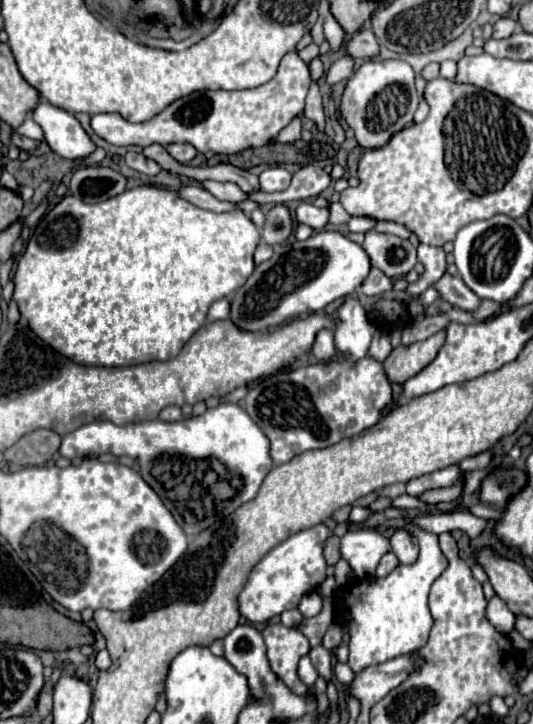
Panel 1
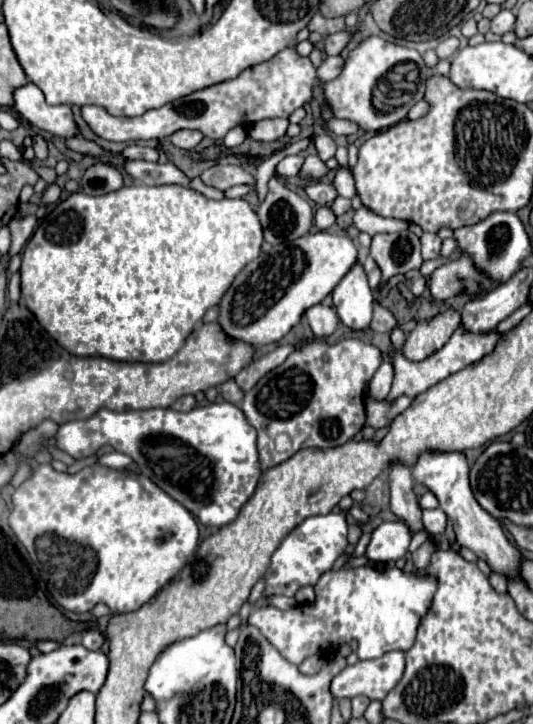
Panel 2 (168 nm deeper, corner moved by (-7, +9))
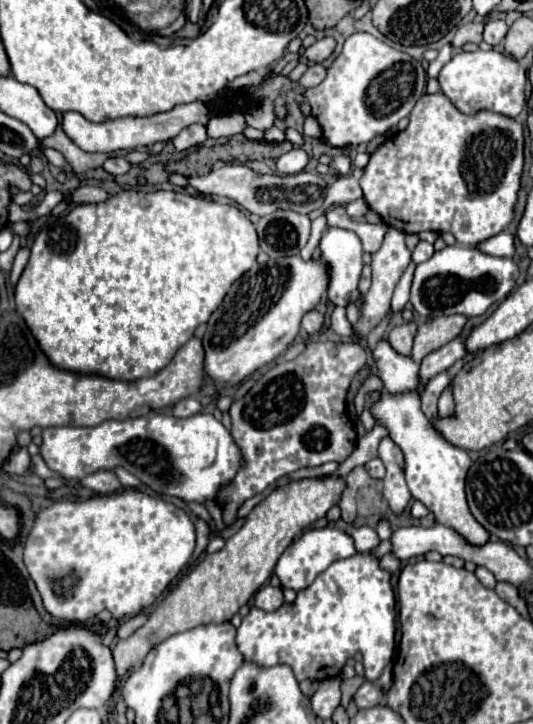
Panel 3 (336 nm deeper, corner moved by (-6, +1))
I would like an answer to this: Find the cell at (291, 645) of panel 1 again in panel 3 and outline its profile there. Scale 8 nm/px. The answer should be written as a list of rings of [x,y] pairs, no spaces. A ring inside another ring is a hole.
[[[357,552],[351,558],[333,562],[323,574],[315,578],[315,582],[297,592],[295,602],[283,604],[275,612],[265,612],[257,606],[251,606],[249,614],[243,618],[241,628],[237,630],[237,648],[241,648],[241,654],[247,662],[253,662],[261,668],[277,666],[277,664],[289,664],[293,668],[293,674],[297,682],[301,680],[325,680],[327,676],[337,676],[347,658],[355,656],[355,652],[363,654],[363,666],[365,666],[365,678],[369,682],[379,680],[383,668],[389,664],[393,650],[395,650],[395,592],[391,588],[391,574],[379,566],[379,558],[371,552]]]

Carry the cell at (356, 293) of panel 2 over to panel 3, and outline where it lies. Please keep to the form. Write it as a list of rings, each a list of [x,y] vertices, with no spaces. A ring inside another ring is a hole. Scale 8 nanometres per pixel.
[[[327,226],[319,240],[319,250],[321,250],[321,260],[327,266],[327,276],[329,276],[329,286],[327,286],[327,296],[335,306],[347,306],[349,302],[355,302],[361,294],[357,290],[359,278],[361,278],[361,268],[363,268],[363,248],[361,240],[355,232],[345,230],[345,228],[333,228]]]

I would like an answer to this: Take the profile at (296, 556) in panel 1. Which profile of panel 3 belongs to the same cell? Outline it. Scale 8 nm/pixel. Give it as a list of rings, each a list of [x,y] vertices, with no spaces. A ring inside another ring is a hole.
[[[325,526],[325,528],[317,528],[317,530],[309,530],[305,532],[301,538],[297,538],[279,558],[277,566],[275,566],[275,574],[281,580],[283,588],[293,588],[293,590],[303,590],[307,588],[307,584],[311,584],[323,570],[329,568],[329,564],[333,564],[335,560],[341,558],[349,558],[353,556],[355,544],[353,544],[353,536],[333,528],[333,526]]]

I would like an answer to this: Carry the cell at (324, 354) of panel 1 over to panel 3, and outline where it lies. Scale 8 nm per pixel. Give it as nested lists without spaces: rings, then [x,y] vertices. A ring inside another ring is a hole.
[[[311,310],[303,316],[301,320],[301,328],[307,332],[307,334],[317,334],[323,326],[323,314],[319,314],[317,310]]]

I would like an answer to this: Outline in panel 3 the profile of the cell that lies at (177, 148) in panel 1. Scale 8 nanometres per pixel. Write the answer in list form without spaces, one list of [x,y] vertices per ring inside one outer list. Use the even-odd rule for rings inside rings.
[[[191,124],[187,126],[185,130],[181,130],[175,138],[173,138],[173,144],[179,152],[191,148],[191,146],[197,146],[197,144],[203,144],[207,140],[207,128],[203,124]]]

